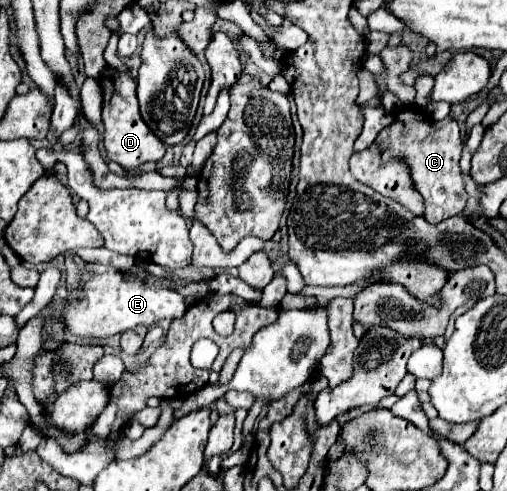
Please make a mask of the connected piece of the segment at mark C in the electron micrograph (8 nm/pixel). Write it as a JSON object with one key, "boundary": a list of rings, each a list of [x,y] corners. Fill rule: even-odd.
{"boundary":[[[405,105],[395,111],[395,119],[387,125],[375,139],[377,147],[385,147],[393,155],[393,145],[399,145],[399,157],[407,163],[411,171],[411,179],[415,189],[423,195],[425,219],[429,223],[439,223],[447,217],[457,215],[467,205],[467,191],[463,183],[463,175],[459,171],[459,159],[463,151],[463,139],[459,133],[459,125],[453,117],[445,117],[441,121],[433,121],[423,109],[415,105]],[[391,131],[401,131],[401,135],[393,135]]]}

